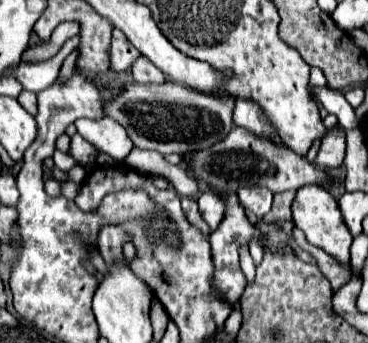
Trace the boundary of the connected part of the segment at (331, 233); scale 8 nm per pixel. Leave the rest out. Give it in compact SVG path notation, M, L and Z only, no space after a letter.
M304 185L296 191L296 197L292 201L292 217L294 217L294 223L298 229L304 231L306 239L324 249L328 255L336 257L338 263L342 265L350 265L350 245L352 245L352 235L348 231L348 227L344 225L342 221L342 215L340 215L340 209L338 209L338 203L336 199L320 185Z

